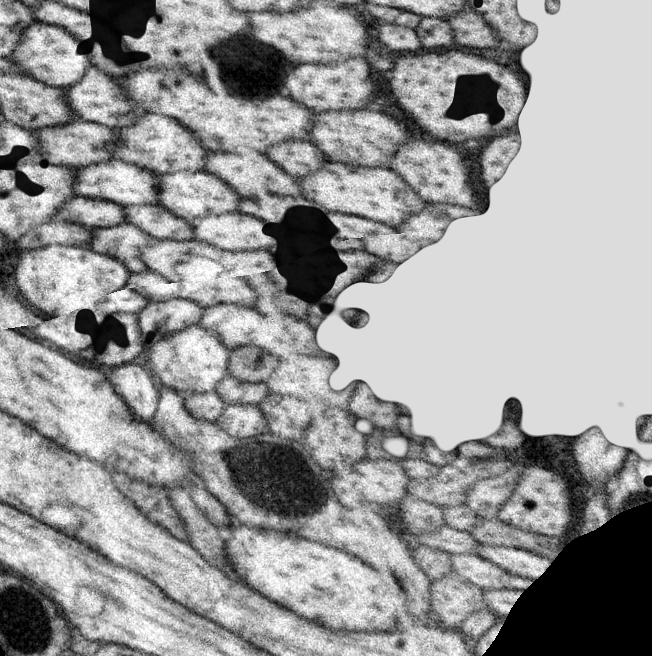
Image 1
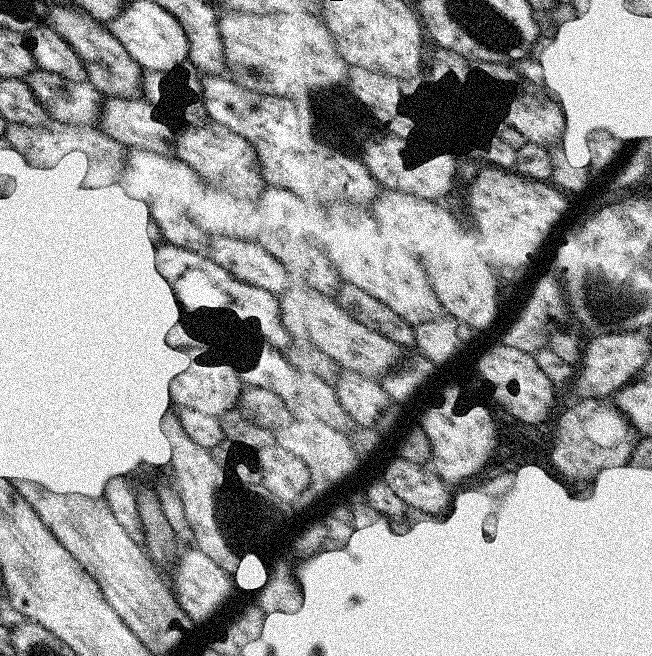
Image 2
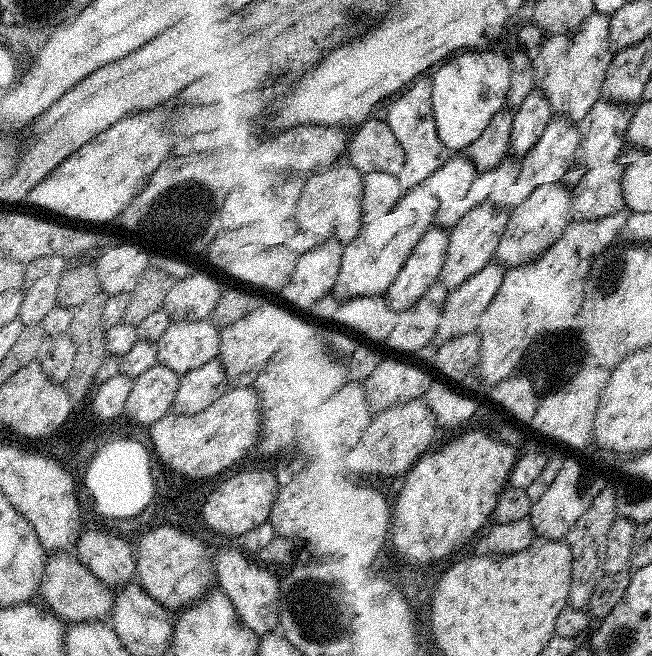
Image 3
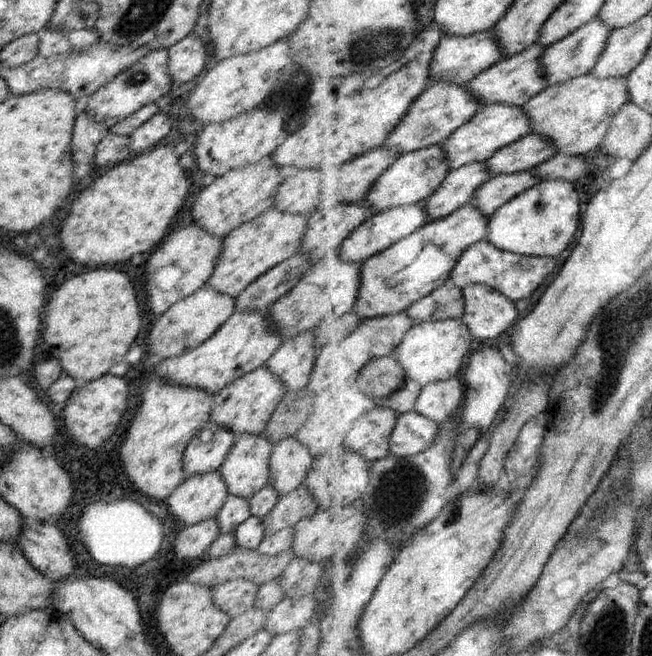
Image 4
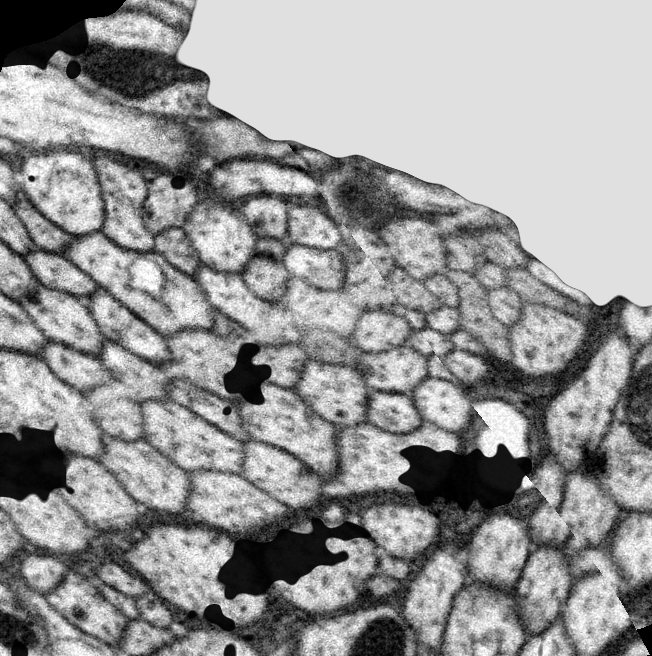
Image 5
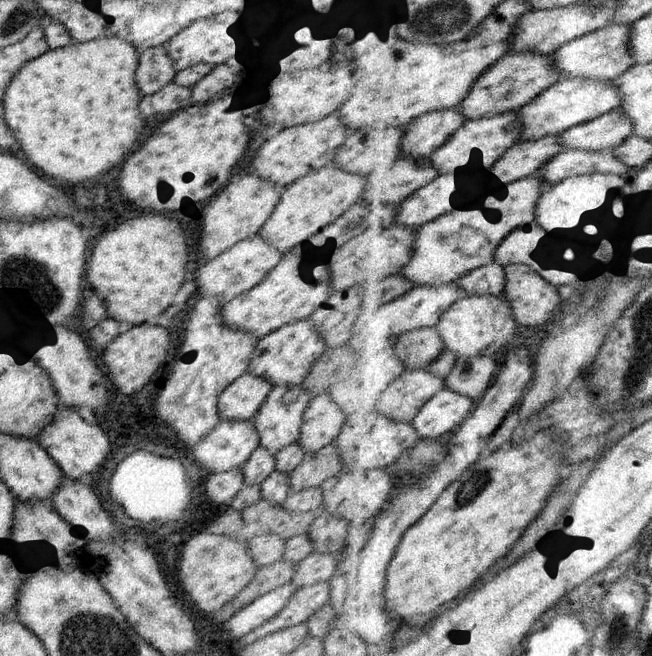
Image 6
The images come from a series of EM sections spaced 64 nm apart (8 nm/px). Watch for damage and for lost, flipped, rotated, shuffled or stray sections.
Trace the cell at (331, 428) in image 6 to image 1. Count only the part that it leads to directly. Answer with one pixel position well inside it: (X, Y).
(372, 404)

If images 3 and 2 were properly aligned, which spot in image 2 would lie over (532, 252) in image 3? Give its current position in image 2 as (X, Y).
(237, 151)

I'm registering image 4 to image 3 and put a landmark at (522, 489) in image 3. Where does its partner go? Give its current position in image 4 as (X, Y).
(126, 141)

